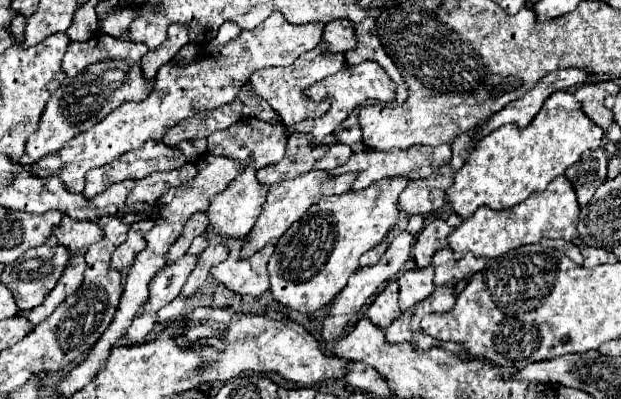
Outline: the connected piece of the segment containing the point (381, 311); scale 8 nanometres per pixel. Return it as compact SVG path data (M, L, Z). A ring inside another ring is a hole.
M390 281L386 289L374 299L374 303L366 309L366 317L380 329L388 329L394 319L402 315L398 307L398 283Z

